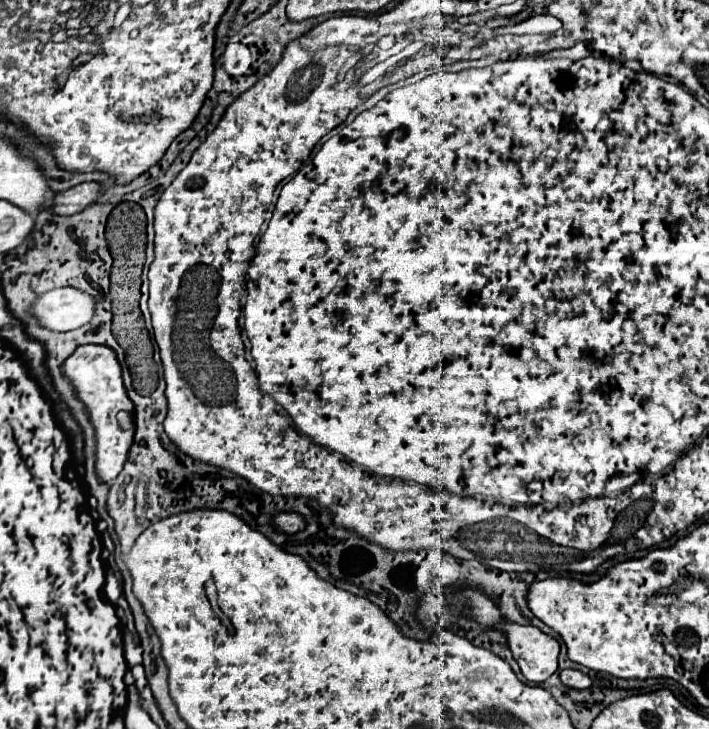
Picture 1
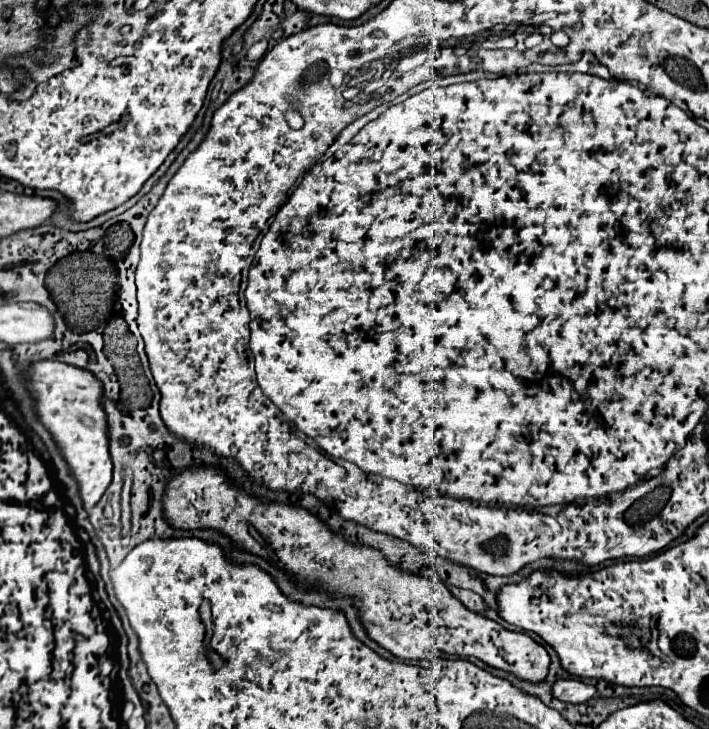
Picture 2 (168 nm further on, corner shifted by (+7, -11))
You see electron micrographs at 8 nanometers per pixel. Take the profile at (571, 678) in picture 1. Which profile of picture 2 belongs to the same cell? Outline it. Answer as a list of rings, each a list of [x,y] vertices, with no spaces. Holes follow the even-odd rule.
[[[560,679],[554,683],[554,697],[564,703],[586,703],[596,693],[594,685],[586,685],[578,679]]]

